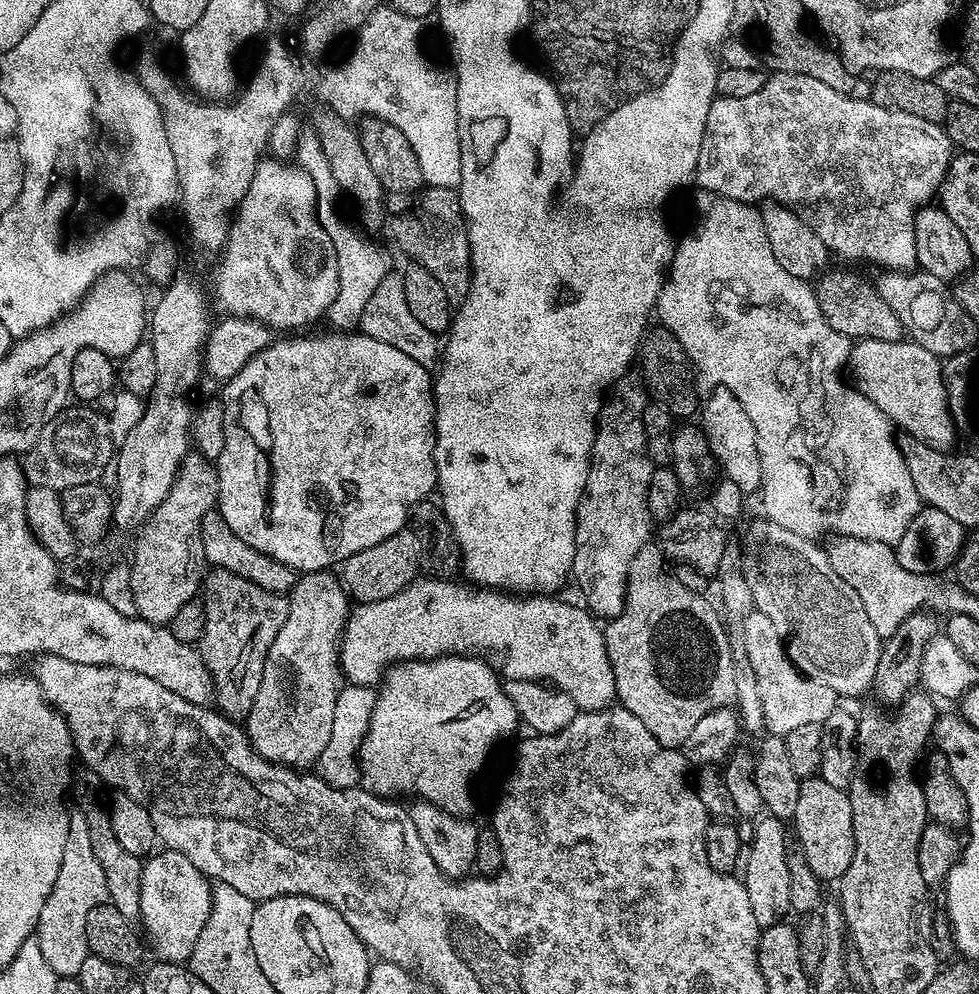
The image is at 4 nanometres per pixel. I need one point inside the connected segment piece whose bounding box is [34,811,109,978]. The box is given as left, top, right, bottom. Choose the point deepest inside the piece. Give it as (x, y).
(60, 931)

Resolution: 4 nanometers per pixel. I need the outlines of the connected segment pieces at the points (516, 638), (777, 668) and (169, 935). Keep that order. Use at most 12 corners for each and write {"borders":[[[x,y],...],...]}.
{"borders":[[[417,578],[349,611],[340,666],[485,648],[593,712],[616,700],[591,611]],[[766,614],[743,617],[767,727],[784,738],[838,707],[800,672]],[[171,850],[143,866],[138,920],[155,959],[191,961],[209,877]]]}

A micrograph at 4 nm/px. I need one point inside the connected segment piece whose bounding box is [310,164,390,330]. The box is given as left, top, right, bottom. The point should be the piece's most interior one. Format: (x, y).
(361, 267)

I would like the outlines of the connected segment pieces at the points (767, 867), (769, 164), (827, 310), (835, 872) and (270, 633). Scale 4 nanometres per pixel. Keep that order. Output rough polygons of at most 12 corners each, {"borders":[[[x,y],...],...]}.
{"borders":[[[761,817],[742,883],[766,929],[789,915],[785,823]],[[778,72],[713,99],[694,173],[900,270],[941,125]],[[836,268],[815,277],[822,319],[856,340],[894,342],[898,315],[871,283]],[[801,779],[794,834],[821,882],[856,849],[847,791]],[[230,570],[202,580],[214,704],[247,721],[288,596]]]}

